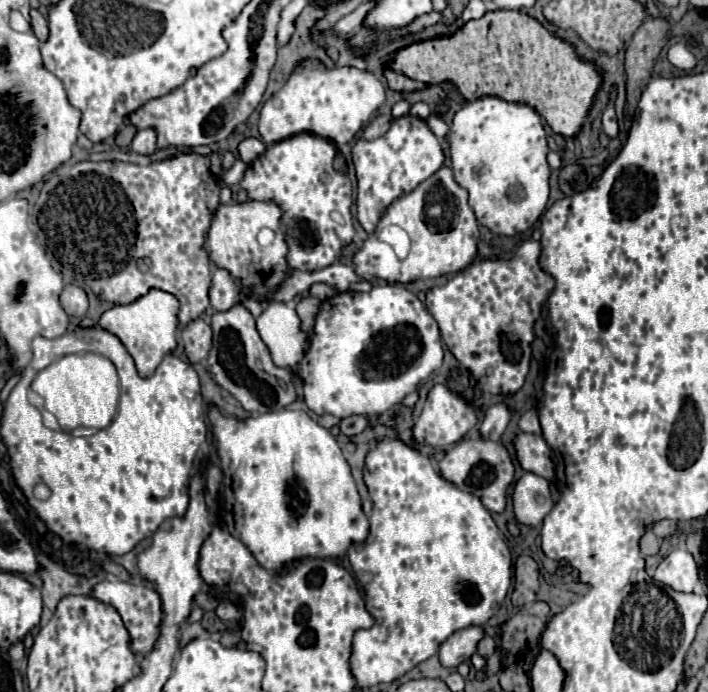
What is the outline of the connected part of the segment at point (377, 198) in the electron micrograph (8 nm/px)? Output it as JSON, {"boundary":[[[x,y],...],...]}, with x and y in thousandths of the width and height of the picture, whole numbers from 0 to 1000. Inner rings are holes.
{"boundary":[[[573,165],[554,173],[554,182],[542,197],[531,202],[508,199],[497,214],[497,231],[503,240],[504,257],[503,312],[508,327],[520,338],[525,338],[540,306],[559,286],[582,277],[593,263],[607,257],[627,237],[627,223],[619,199],[610,194],[602,176],[596,171]]]}

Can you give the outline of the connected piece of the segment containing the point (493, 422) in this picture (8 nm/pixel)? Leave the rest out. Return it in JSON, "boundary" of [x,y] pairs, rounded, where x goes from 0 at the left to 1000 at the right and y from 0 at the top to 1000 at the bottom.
{"boundary":[[[698,584],[686,592],[686,601],[684,601],[681,616],[678,616],[678,630],[703,639],[709,624],[715,621],[718,610],[720,610],[718,587],[715,584]]]}

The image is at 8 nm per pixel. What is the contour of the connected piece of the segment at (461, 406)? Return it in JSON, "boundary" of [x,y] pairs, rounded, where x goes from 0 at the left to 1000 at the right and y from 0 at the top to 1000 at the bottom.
{"boundary":[[[616,555],[605,566],[605,575],[599,581],[599,590],[596,590],[596,598],[585,610],[582,633],[585,633],[585,639],[590,639],[596,645],[613,645],[613,647],[616,645],[638,645],[647,636],[653,636],[658,630],[658,624],[664,624],[672,616],[672,610],[675,610],[672,592],[664,584],[658,584],[655,575],[641,569],[633,558]]]}

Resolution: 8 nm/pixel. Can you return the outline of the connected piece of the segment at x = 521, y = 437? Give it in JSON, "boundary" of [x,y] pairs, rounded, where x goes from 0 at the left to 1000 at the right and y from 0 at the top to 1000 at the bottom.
{"boundary":[[[732,624],[729,633],[723,636],[723,642],[726,642],[737,679],[754,682],[771,694],[780,694],[782,671],[777,662],[777,647],[766,630]]]}

